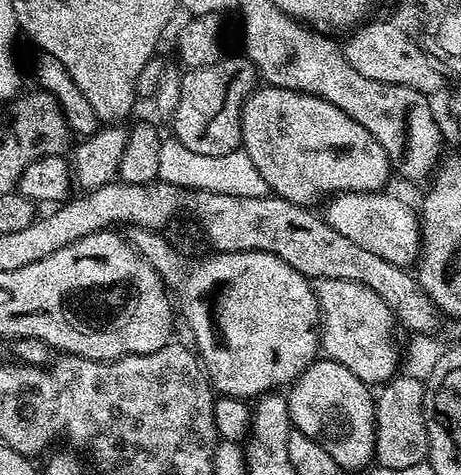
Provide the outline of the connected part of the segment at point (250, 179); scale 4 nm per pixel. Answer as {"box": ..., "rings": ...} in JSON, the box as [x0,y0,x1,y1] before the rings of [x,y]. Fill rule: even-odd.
{"box":[159,135,270,199],"rings":[[[173,135],[166,136],[159,147],[159,178],[186,191],[207,191],[219,195],[239,195],[243,199],[259,199],[270,196],[267,179],[259,175],[251,155],[239,148],[227,155],[199,155],[191,151]]]}

